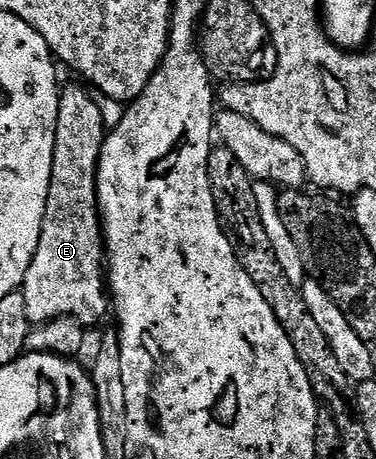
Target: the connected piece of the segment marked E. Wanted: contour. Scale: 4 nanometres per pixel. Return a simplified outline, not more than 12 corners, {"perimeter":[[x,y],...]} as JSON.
{"perimeter":[[87,88],[58,96],[48,205],[20,288],[32,325],[108,315]]}

